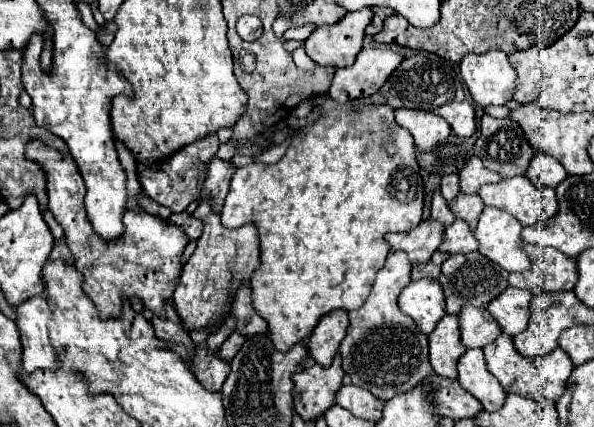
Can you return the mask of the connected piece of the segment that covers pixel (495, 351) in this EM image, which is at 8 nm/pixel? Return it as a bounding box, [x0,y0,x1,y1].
[483,332,574,400]

